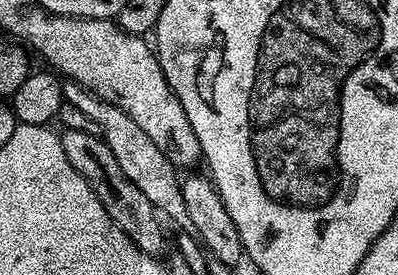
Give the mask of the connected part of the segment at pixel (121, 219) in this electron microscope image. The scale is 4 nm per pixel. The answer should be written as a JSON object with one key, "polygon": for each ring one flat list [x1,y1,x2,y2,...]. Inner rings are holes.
{"polygon":[[71,129,65,130,61,138,62,150,68,163,72,163,72,167,76,167,80,175,84,175,84,183,92,187,96,199,100,199,104,211,108,211,108,215,118,224,120,231,129,235,132,243,136,243,136,247,143,249,149,257,158,257,161,249,166,245,166,233,162,230,161,225,163,222,147,196,128,179,127,175,124,175,123,169,112,155,108,144,98,133,84,135,84,131,72,131]]}

